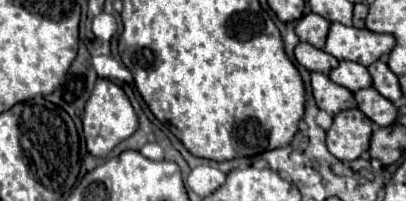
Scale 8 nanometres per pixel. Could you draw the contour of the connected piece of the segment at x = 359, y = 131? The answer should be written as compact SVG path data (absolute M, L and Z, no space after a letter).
M360 109L340 111L328 129L328 151L340 161L354 161L368 151L372 129L372 121Z

